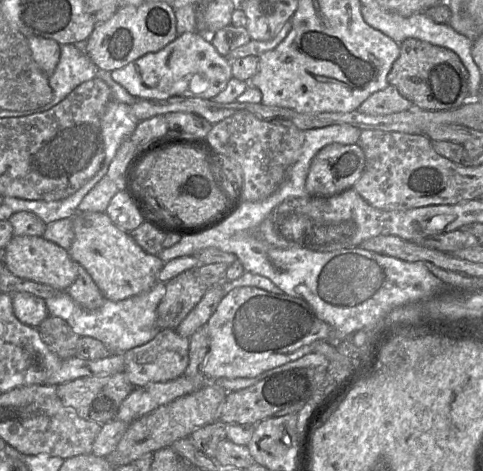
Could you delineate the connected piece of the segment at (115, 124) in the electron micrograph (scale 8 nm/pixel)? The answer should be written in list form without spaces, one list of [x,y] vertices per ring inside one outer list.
[[[113,99],[110,100],[101,121],[101,133],[104,146],[103,164],[99,171],[81,187],[82,190],[86,186],[88,186],[92,181],[94,181],[97,177],[99,177],[99,179],[96,183],[98,183],[107,174],[109,165],[113,160],[119,146],[126,138],[130,138],[130,136],[136,129],[138,123],[139,120],[132,113],[130,105]]]

